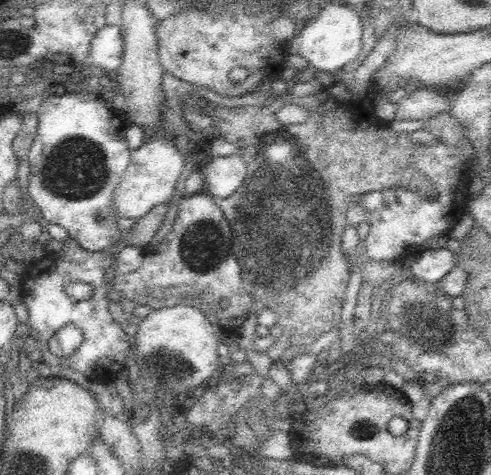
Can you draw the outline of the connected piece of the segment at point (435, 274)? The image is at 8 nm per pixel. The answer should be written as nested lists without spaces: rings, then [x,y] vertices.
[[[447,248],[426,249],[420,252],[411,267],[414,280],[438,283],[455,268],[453,252]]]

